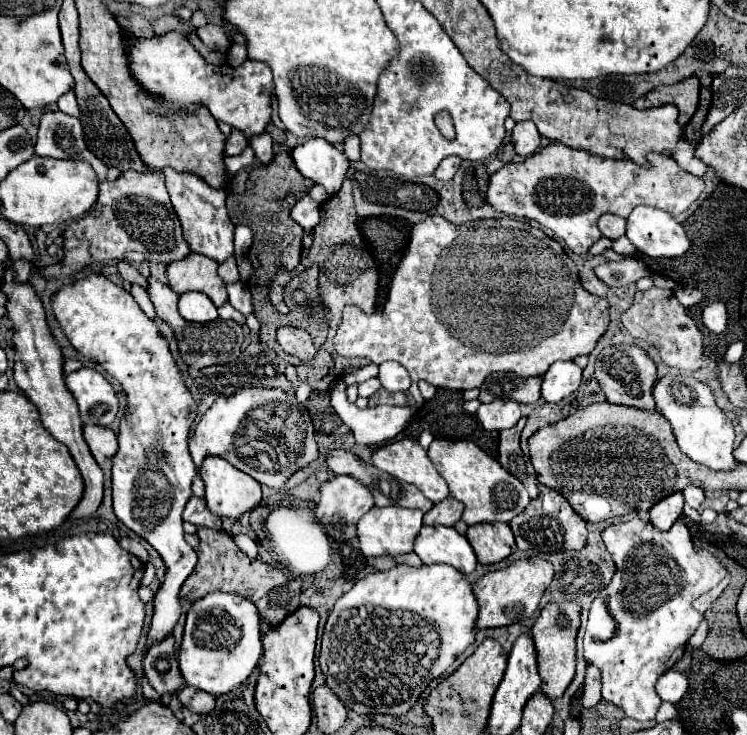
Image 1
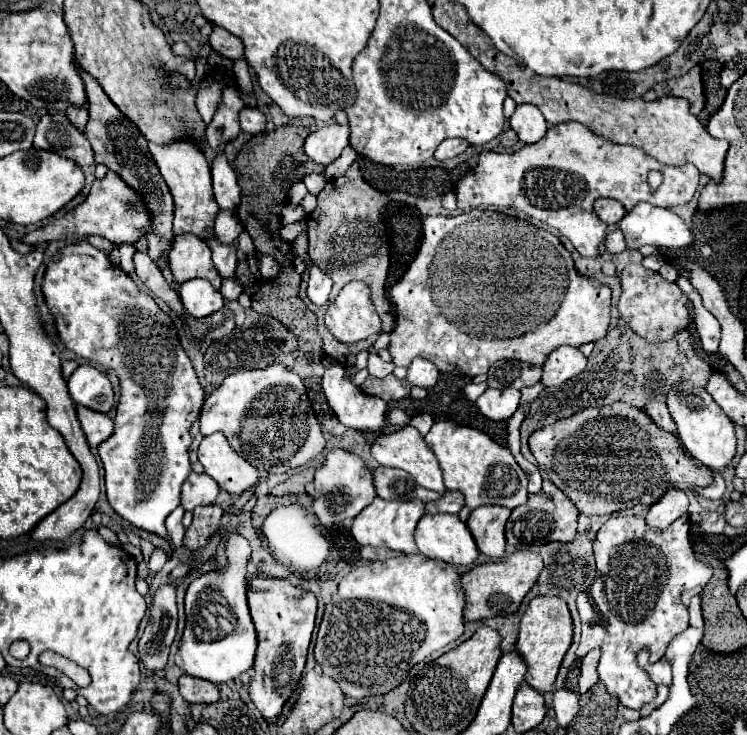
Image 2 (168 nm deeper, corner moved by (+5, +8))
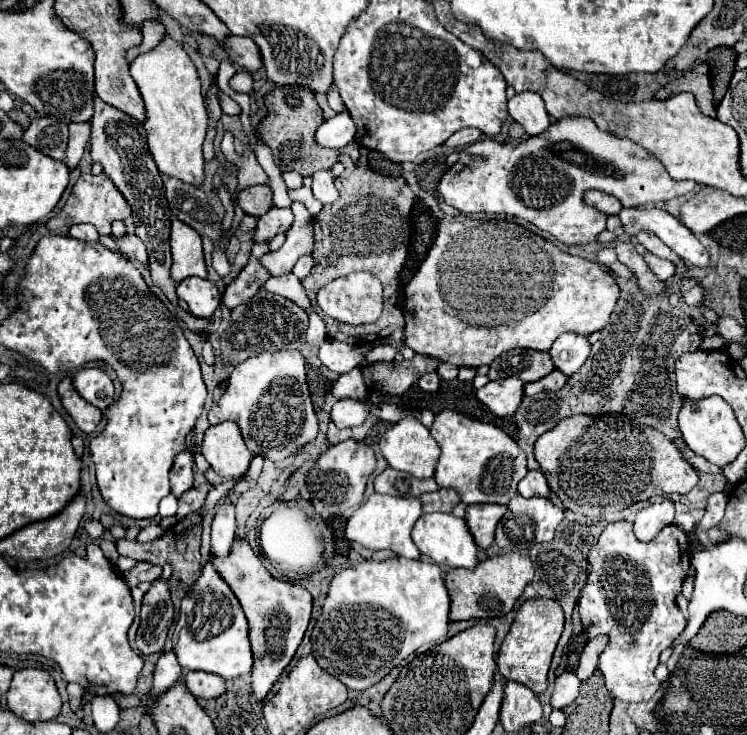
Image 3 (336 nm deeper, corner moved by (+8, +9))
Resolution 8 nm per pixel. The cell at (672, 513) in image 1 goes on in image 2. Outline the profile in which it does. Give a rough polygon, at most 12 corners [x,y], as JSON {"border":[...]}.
{"border":[[668,490],[650,506],[646,524],[668,528],[688,510],[682,490]]}

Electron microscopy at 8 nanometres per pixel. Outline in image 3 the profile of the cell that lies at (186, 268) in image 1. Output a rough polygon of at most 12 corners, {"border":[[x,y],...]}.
{"border":[[171,225],[173,281],[207,277],[201,235]]}

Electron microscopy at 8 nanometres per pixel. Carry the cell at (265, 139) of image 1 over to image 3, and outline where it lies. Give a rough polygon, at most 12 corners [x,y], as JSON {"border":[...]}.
{"border":[[219,93],[223,113],[241,115],[241,107],[225,93]]}

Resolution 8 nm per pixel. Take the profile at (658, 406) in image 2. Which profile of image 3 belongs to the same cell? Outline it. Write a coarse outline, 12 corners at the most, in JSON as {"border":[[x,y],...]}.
{"border":[[683,439],[673,441],[691,467],[703,473],[721,473],[721,469],[685,447]]}

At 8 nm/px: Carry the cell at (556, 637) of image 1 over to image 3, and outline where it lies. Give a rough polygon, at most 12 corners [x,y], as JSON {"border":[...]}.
{"border":[[527,599],[497,655],[537,695],[561,639],[557,601]]}

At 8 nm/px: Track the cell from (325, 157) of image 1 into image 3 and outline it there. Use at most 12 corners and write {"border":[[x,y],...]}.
{"border":[[347,111],[319,125],[321,147],[341,149],[355,137]]}

